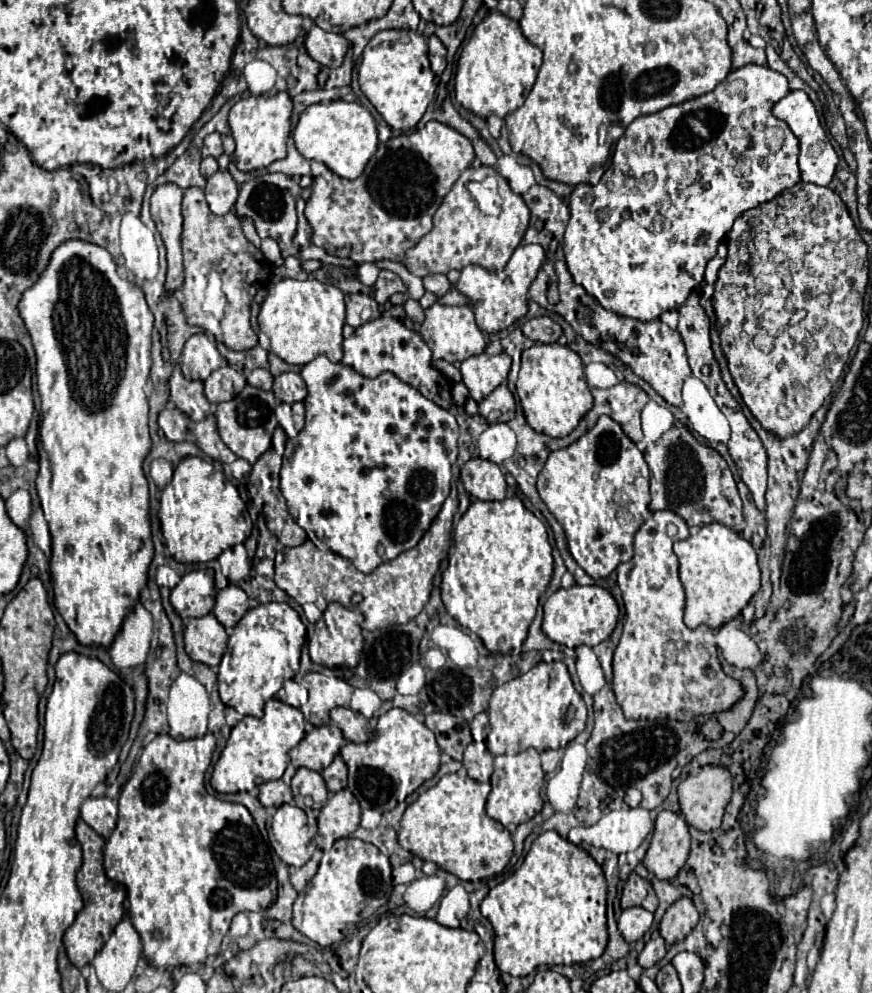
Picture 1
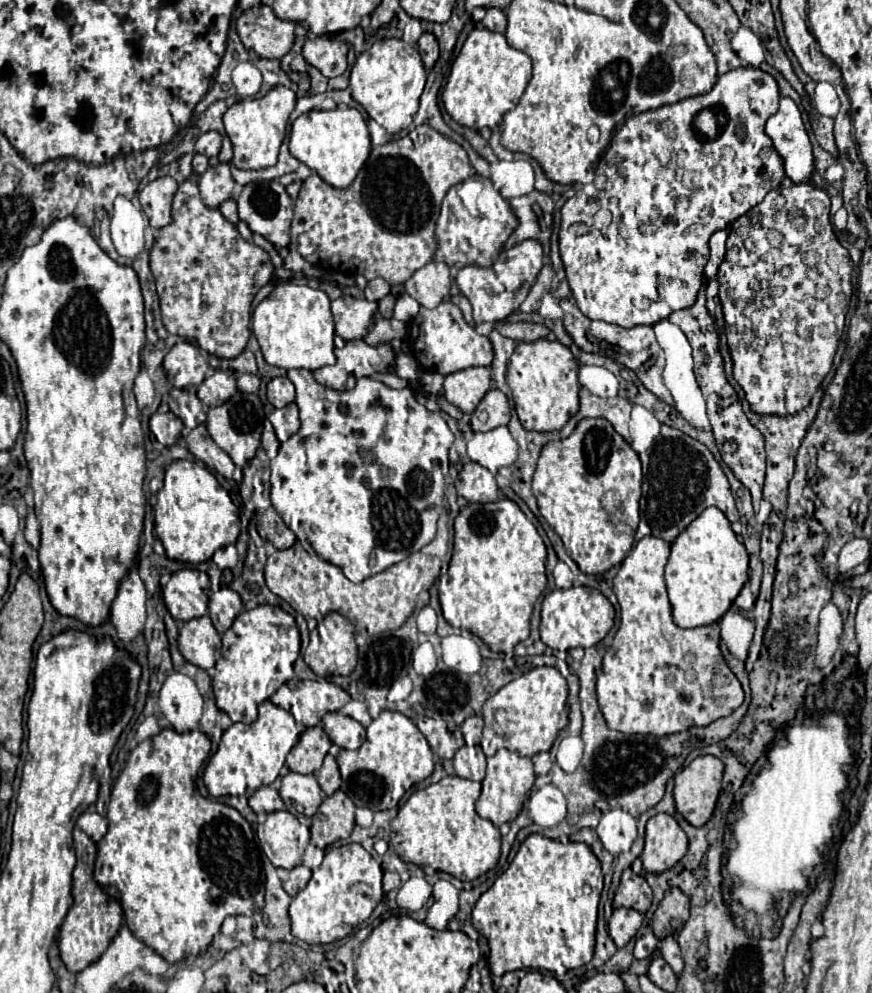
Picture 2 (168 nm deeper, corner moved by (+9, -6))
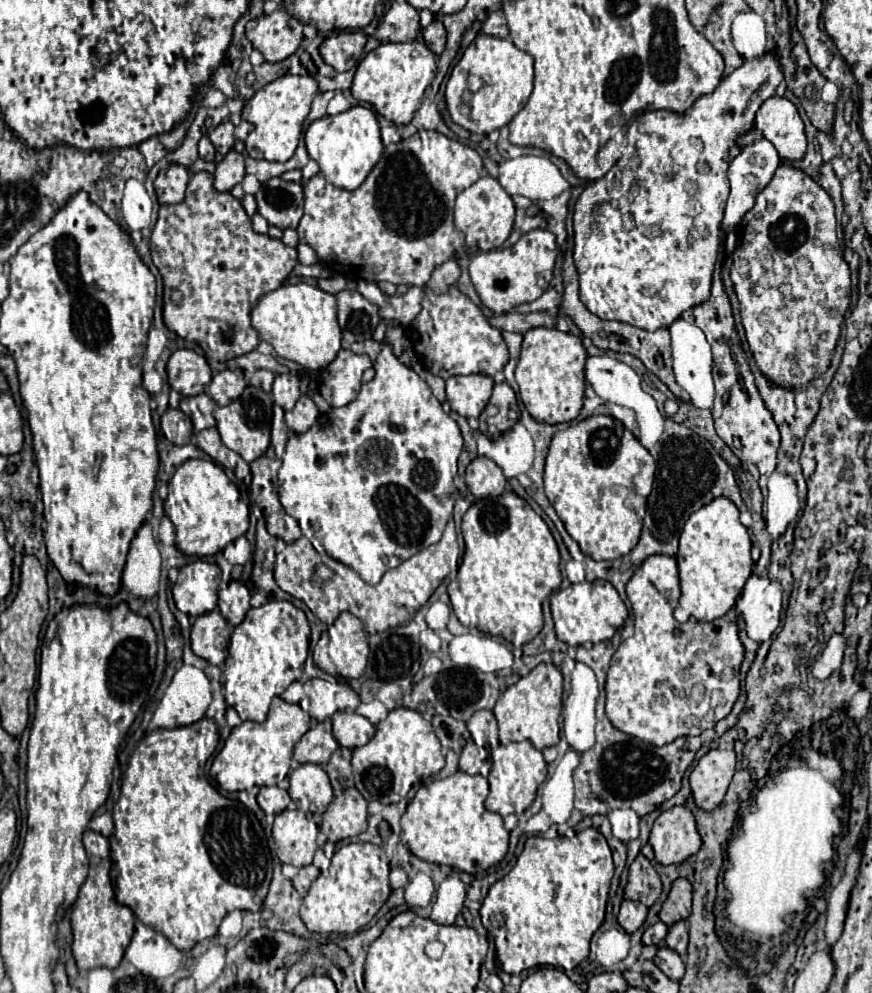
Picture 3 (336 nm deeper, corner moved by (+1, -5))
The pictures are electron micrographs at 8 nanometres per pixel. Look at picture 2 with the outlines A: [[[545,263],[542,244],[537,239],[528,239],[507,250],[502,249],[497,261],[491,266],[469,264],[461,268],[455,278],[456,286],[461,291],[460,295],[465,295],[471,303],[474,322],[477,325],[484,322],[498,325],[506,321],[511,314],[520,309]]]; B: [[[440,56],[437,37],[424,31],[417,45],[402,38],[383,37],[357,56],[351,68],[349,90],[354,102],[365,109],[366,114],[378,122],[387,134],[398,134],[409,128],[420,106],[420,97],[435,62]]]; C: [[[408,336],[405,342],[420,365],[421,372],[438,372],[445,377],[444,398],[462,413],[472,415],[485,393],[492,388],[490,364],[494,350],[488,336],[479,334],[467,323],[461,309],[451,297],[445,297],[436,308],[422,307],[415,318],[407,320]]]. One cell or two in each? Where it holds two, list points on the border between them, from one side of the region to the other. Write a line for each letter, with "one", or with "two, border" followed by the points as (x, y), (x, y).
A: one
B: two, border (417, 44), (423, 65), (427, 71)
C: two, border (489, 367), (482, 365), (466, 367), (444, 376)

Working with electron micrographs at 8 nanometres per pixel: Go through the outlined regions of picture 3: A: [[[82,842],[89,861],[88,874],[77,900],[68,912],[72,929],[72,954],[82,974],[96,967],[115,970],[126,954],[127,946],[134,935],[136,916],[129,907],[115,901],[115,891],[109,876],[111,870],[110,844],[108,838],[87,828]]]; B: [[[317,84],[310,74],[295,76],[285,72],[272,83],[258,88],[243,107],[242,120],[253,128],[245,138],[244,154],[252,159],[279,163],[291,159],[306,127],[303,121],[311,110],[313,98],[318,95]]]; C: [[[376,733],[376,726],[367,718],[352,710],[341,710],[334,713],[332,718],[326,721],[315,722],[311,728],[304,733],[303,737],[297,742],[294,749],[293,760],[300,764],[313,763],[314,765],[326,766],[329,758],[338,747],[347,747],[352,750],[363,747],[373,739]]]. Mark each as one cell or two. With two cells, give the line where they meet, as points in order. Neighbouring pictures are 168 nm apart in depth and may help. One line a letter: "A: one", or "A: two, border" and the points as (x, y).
A: one
B: one
C: two, border (332, 718), (332, 734), (340, 745)

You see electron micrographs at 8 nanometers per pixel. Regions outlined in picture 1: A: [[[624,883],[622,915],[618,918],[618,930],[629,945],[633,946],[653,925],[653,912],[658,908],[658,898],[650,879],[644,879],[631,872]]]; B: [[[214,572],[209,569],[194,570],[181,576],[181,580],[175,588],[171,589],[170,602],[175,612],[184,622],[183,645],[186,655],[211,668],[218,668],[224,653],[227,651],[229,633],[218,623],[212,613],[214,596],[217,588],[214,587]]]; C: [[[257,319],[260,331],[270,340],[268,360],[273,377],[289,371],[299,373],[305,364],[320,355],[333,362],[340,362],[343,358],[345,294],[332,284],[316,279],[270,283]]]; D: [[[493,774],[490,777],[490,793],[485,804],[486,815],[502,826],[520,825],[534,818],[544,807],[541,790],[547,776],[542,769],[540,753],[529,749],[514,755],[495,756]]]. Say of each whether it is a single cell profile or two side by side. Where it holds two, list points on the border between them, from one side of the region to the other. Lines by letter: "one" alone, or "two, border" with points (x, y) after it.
A: two, border (623, 909), (625, 907), (641, 906), (652, 913)
B: two, border (211, 613), (192, 617), (184, 622)
C: two, border (270, 351), (288, 363), (298, 364), (301, 367)
D: one

